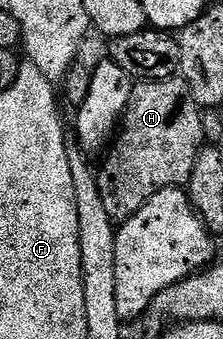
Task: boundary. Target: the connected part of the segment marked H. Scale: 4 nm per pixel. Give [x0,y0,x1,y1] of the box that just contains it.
[97,77,204,221]

